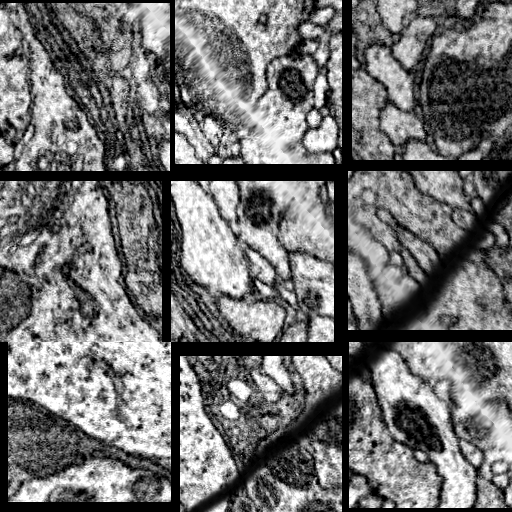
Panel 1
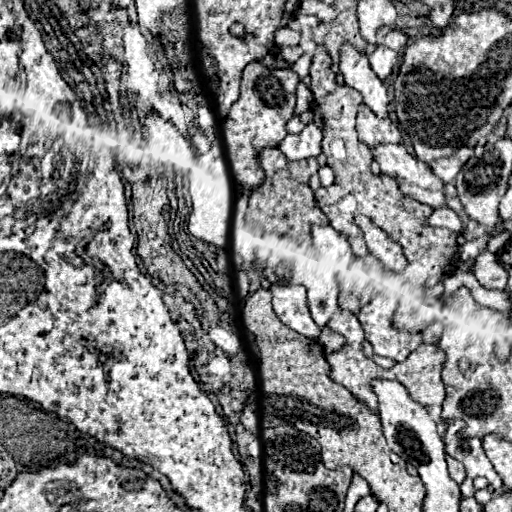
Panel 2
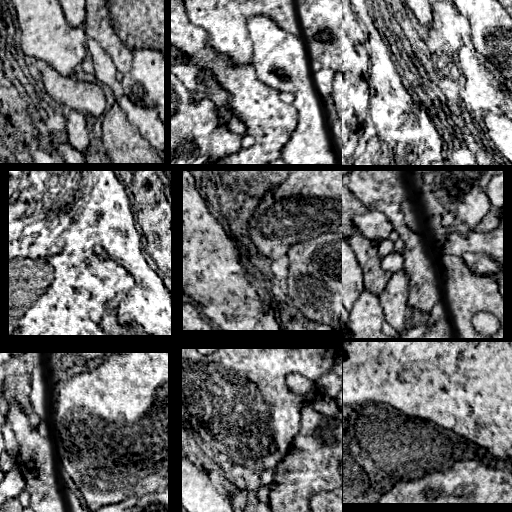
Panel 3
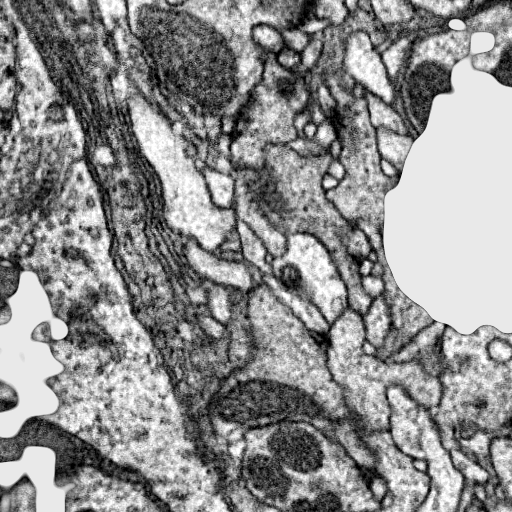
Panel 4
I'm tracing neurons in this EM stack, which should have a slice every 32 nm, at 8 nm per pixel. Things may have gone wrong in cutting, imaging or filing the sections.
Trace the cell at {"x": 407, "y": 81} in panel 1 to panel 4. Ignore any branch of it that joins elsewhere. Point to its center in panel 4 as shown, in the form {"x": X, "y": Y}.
{"x": 362, "y": 61}

